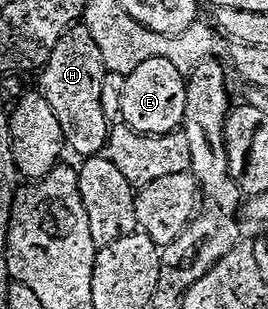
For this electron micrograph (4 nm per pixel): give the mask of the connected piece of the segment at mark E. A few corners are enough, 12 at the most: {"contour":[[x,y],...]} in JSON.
{"contour":[[169,57],[123,76],[118,118],[146,135],[183,122],[187,80]]}

